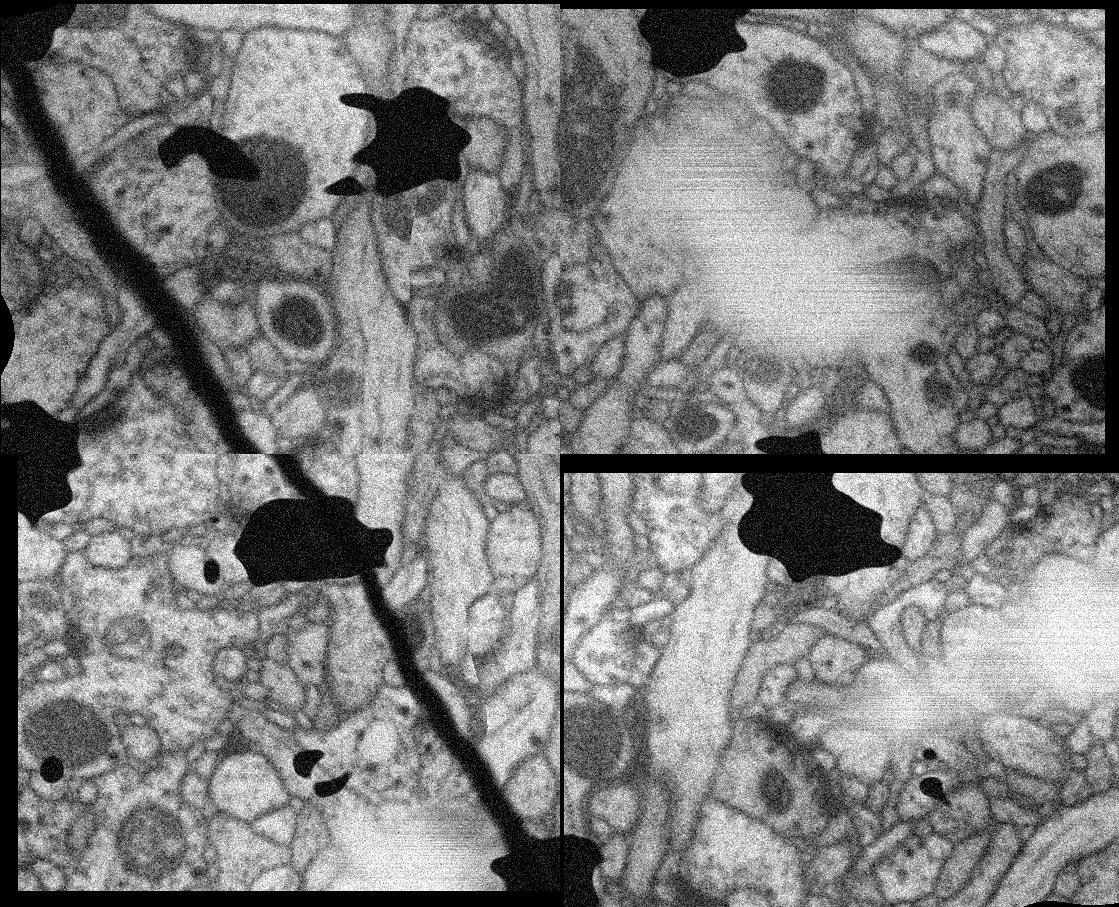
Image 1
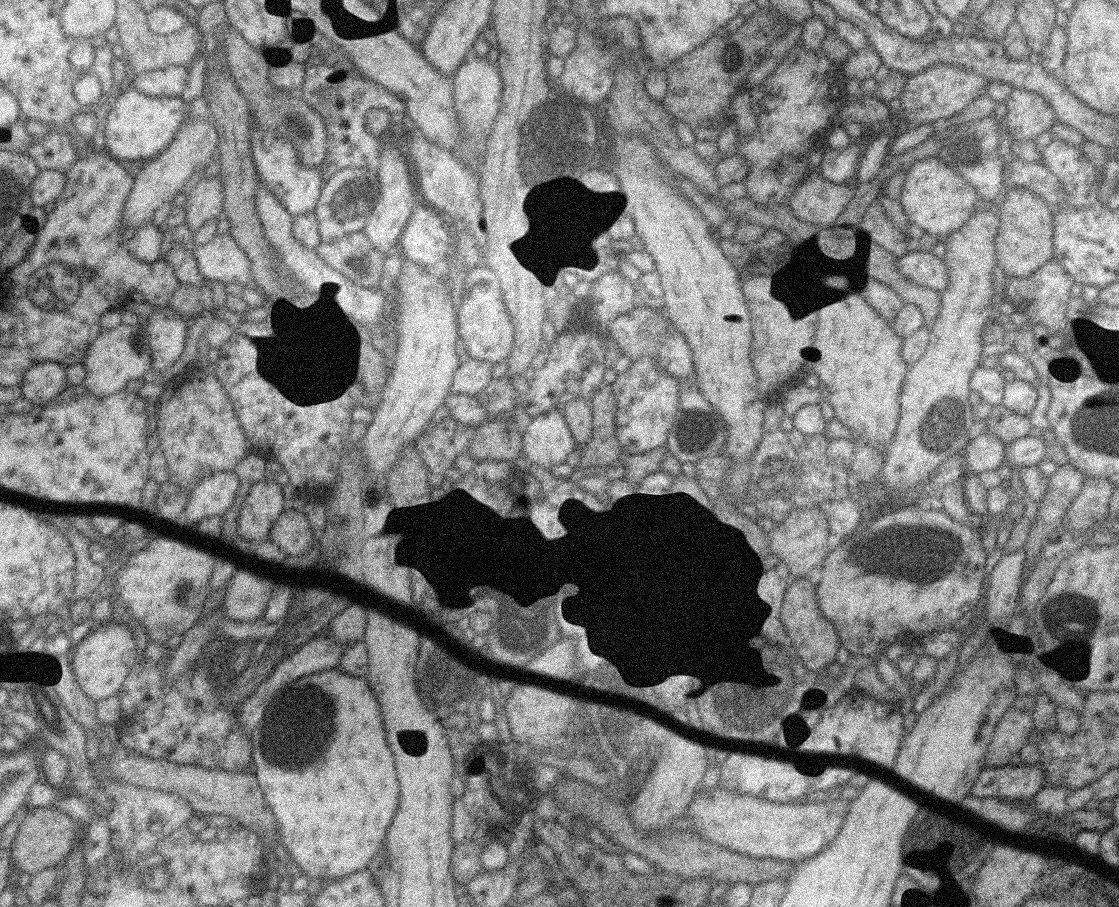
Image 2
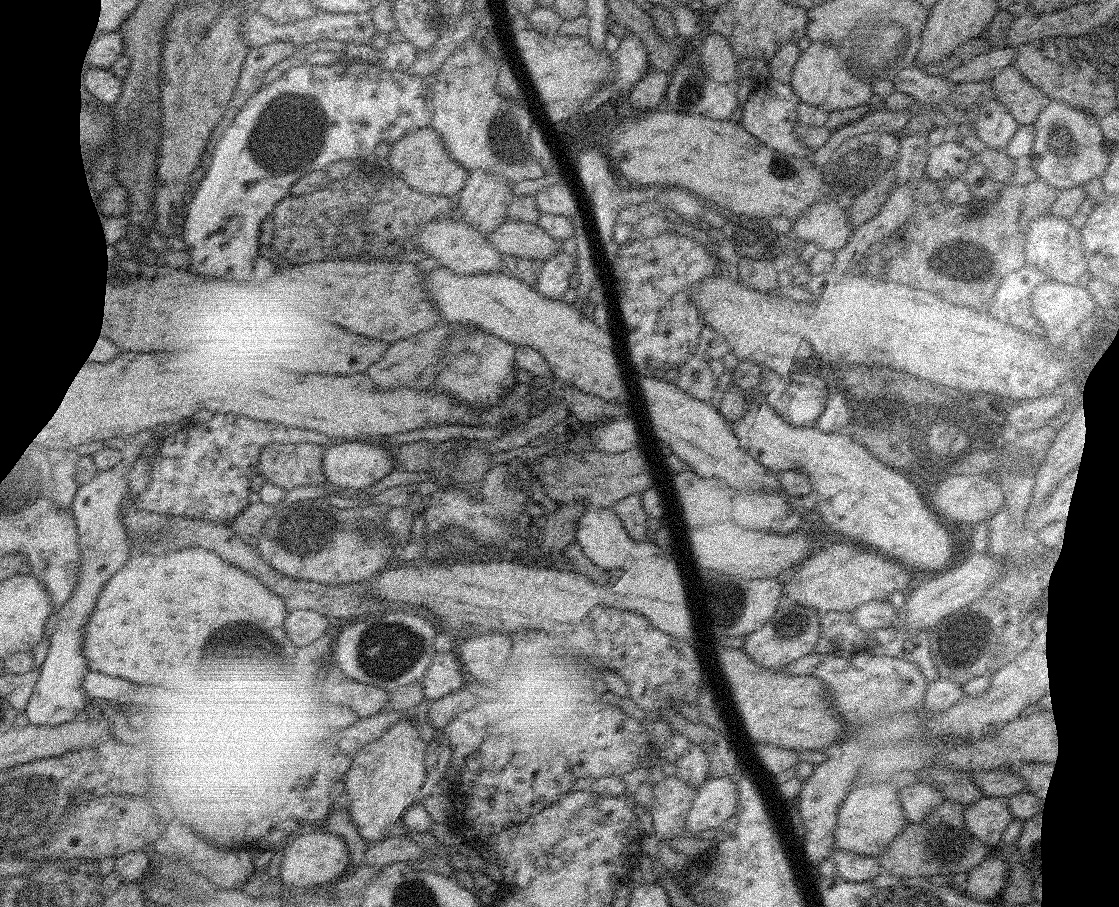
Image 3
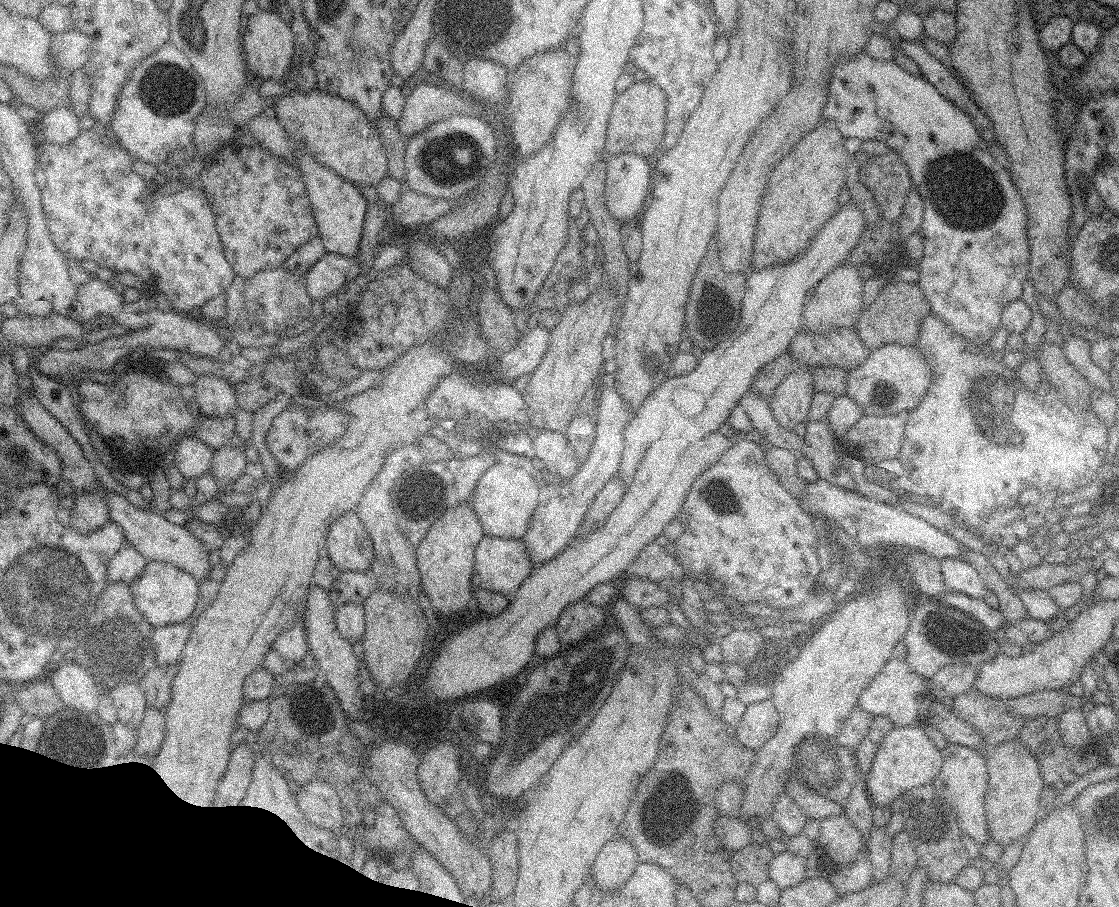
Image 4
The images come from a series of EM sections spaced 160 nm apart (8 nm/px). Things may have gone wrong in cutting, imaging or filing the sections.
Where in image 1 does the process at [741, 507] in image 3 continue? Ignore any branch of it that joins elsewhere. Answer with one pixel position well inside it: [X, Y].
[483, 627]

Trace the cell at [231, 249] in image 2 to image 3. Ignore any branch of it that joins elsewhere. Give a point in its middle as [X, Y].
[777, 760]

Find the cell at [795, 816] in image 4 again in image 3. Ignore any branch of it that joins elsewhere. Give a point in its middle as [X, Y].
[950, 159]

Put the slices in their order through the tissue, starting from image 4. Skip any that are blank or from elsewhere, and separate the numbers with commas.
4, 3, 1, 2

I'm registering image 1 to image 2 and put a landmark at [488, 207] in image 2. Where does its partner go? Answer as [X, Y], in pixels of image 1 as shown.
[533, 649]

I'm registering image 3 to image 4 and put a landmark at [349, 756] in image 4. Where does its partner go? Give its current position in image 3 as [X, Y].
[1001, 587]

